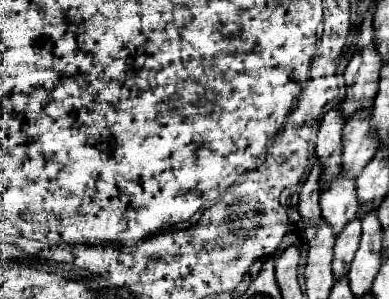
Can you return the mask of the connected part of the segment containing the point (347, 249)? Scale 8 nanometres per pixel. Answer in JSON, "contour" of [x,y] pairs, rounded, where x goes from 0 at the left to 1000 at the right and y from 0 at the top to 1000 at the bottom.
{"contour":[[[907,732],[882,779],[866,793],[861,813],[861,866],[856,866],[856,920],[861,933],[877,933],[897,913],[897,886],[913,860],[913,839],[923,826],[923,793],[928,793],[928,739]]]}

